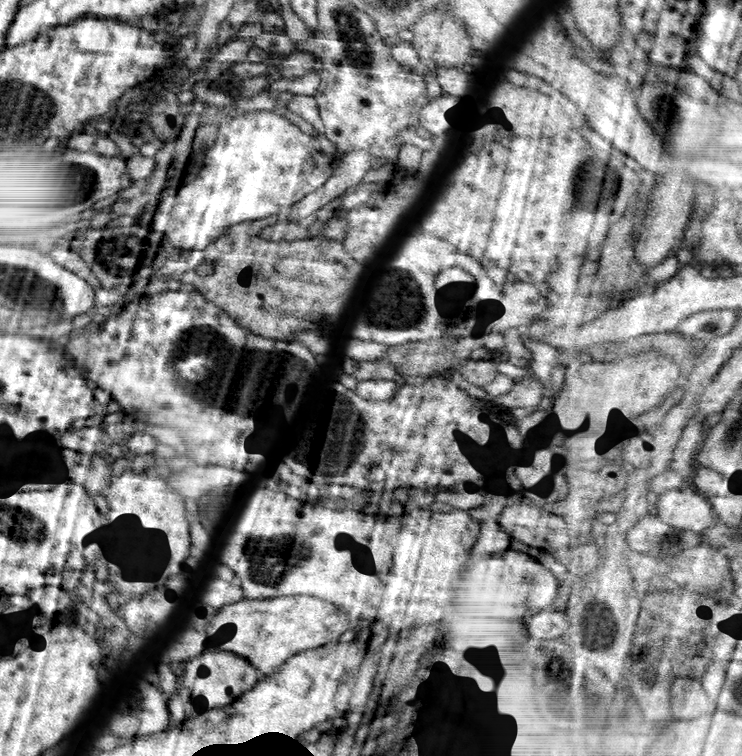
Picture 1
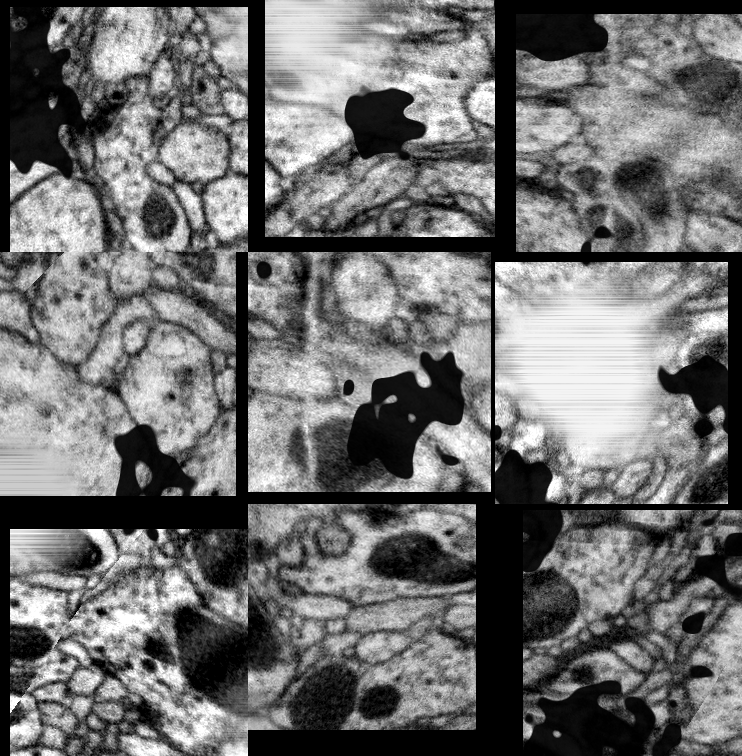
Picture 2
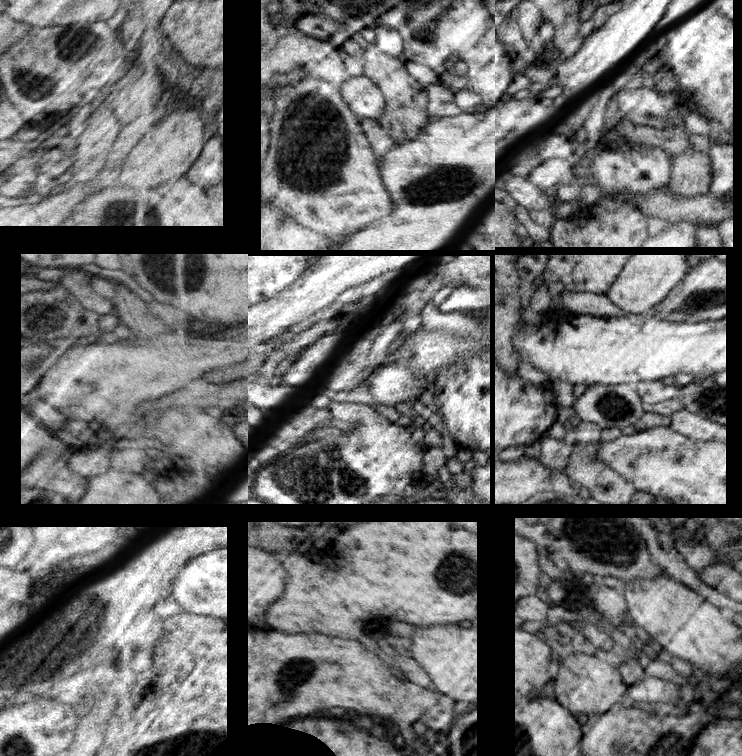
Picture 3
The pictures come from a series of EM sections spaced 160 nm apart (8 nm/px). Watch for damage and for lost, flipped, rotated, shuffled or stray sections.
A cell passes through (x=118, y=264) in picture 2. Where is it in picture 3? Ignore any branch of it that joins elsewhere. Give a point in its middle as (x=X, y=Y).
(x=406, y=96)

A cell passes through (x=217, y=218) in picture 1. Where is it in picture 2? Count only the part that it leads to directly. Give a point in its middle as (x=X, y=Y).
(x=87, y=448)

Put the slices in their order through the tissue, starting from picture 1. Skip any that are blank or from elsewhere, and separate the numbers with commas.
1, 2, 3

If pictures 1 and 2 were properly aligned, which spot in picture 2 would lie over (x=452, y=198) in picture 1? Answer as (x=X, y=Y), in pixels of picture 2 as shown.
(x=200, y=456)

